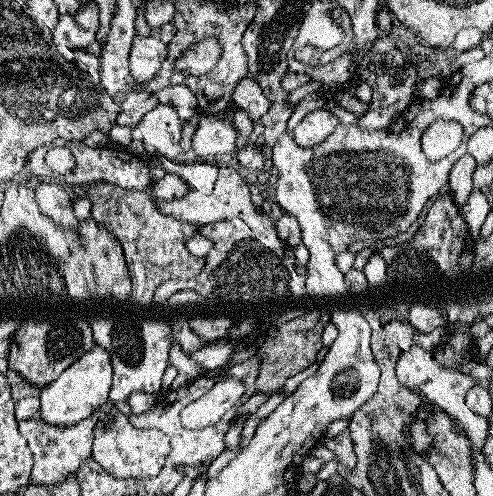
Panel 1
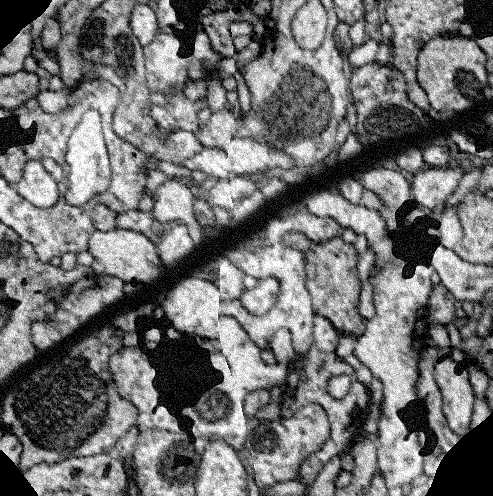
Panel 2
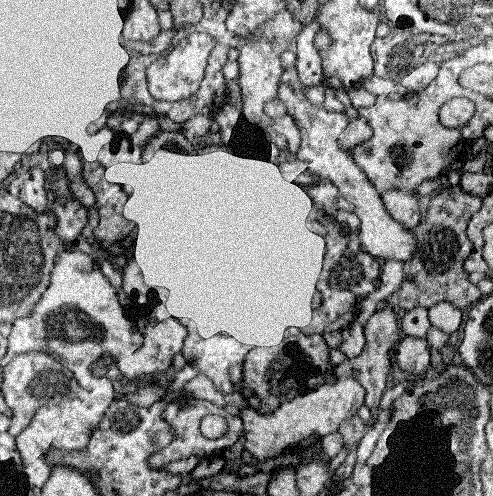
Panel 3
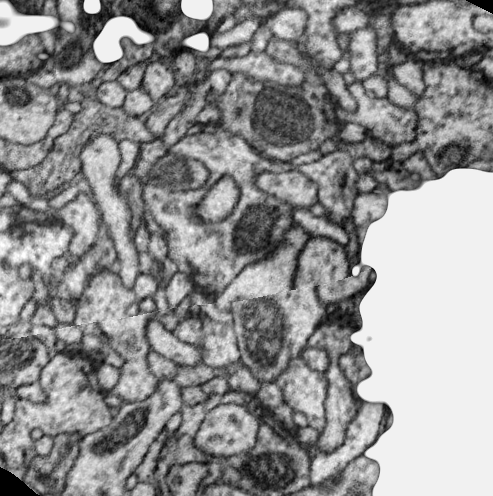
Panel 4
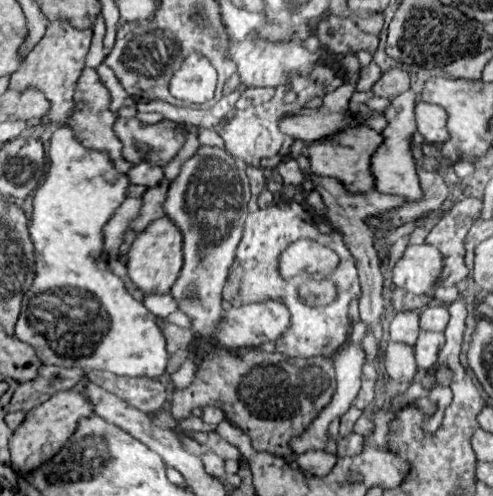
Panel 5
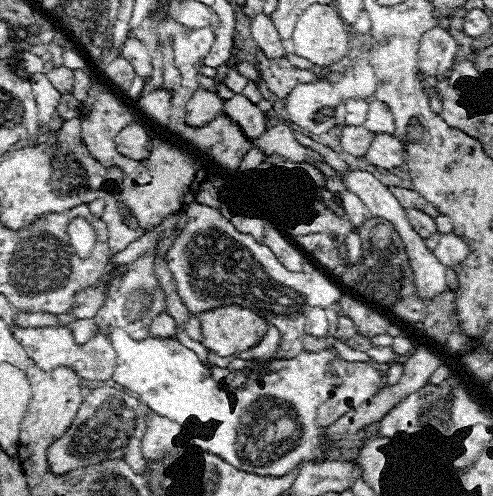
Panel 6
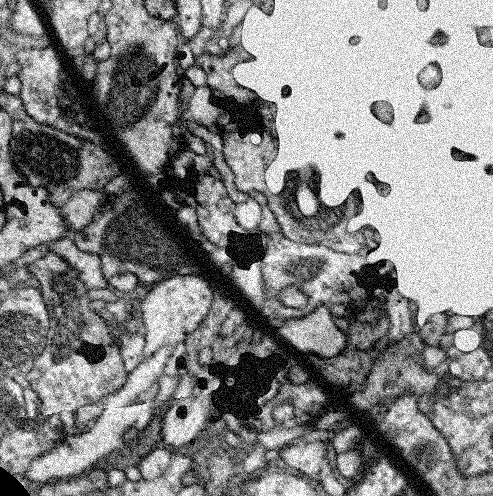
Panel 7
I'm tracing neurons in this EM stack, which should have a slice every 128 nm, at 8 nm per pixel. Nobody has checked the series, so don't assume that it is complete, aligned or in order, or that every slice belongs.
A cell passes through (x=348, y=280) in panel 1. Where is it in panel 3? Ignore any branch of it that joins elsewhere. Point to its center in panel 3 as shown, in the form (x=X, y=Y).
(x=383, y=238)

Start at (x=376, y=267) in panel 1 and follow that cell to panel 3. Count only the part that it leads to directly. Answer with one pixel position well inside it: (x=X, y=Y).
(x=402, y=205)

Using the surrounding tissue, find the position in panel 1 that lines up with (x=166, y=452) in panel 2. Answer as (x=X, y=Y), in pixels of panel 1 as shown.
(x=63, y=334)

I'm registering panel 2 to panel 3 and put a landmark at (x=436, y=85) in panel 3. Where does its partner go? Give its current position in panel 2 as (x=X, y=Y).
(x=279, y=15)

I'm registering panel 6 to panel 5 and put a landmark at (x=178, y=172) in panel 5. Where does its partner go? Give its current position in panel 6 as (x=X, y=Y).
(x=165, y=293)

